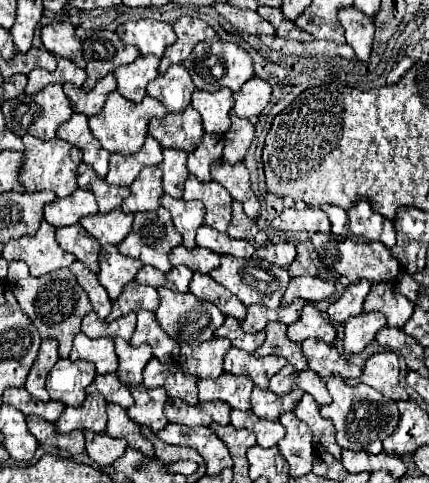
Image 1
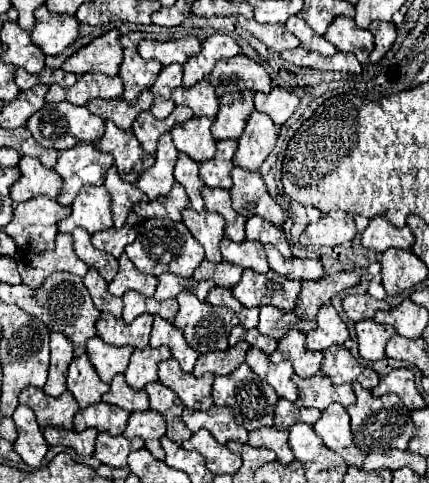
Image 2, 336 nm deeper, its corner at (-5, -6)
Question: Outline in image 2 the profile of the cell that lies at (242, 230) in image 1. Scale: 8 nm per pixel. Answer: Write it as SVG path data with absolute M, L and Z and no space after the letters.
M251 216L245 224L247 240L257 240L261 244L279 244L285 240L285 234L279 226L263 220L261 216Z

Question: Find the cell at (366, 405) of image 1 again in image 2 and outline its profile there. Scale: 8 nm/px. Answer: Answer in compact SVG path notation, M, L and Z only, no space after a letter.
M359 382L353 384L353 390L357 396L357 402L347 408L347 414L351 416L351 432L353 432L355 446L365 454L385 452L389 448L405 450L413 434L413 420L411 420L411 412L403 406L403 402L395 394L383 394L375 398Z

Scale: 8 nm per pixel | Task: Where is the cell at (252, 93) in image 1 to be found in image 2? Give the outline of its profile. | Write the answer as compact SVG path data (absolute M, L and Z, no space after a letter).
M273 88L271 92L255 92L255 110L265 112L275 124L285 124L295 112L299 98L285 88Z

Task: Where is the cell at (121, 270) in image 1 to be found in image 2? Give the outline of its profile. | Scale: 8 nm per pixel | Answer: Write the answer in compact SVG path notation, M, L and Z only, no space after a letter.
M127 254L119 256L119 272L113 278L113 282L109 282L109 292L113 296L123 296L127 290L137 290L143 296L153 296L155 286L157 286L155 276L147 276L147 274L139 272L133 266L133 262L127 258Z

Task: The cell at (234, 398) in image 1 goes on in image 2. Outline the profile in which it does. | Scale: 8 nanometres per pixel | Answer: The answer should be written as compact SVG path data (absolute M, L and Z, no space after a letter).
M247 364L239 366L235 372L227 376L217 376L213 382L213 404L215 406L231 406L235 410L237 424L241 424L245 430L257 430L263 426L273 426L273 406L279 400L277 392L263 382Z

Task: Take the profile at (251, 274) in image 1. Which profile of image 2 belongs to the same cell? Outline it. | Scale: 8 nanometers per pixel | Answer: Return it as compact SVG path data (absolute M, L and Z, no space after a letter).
M245 270L243 278L233 286L233 296L247 308L269 304L275 308L293 310L299 288L299 280L289 280L275 270L269 270L265 274Z

